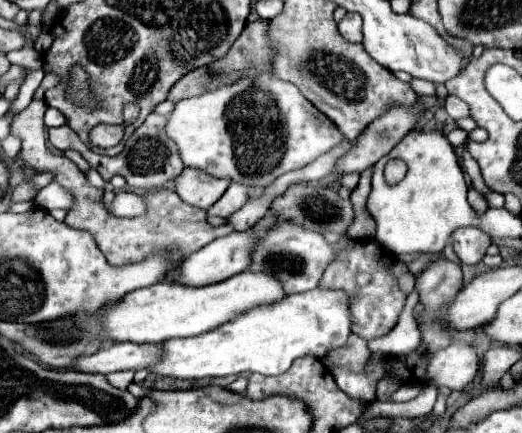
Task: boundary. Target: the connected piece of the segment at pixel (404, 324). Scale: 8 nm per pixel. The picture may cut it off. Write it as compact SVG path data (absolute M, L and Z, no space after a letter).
M414 289L406 299L404 313L400 315L396 327L388 335L368 343L372 353L400 357L400 355L410 355L412 351L416 351L420 347L422 333L420 333L420 329L418 329L418 325L416 325L416 321L412 317L412 309L414 309L416 303L418 303L418 291Z

